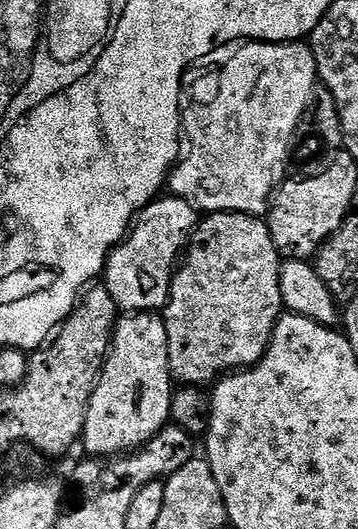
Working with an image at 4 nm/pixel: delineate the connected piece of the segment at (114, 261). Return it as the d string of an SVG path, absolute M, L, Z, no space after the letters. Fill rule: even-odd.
M171 194L155 199L138 212L132 230L106 258L104 286L112 293L112 301L116 301L119 312L158 313L165 308L175 268L199 222L198 208Z

